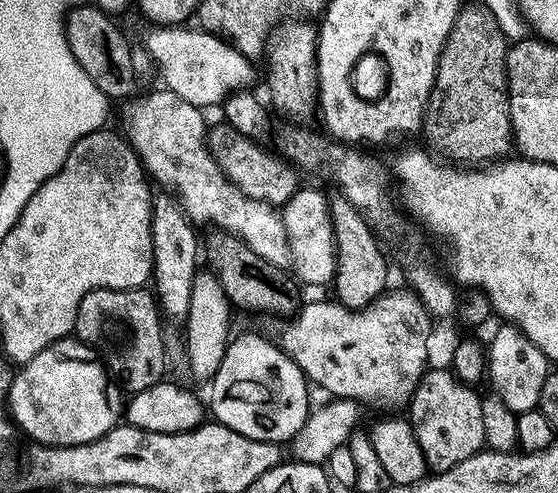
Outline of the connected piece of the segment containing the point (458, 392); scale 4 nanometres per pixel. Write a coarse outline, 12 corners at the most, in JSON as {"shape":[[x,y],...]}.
{"shape":[[428,369],[409,421],[438,472],[485,446],[483,403],[454,370]]}

